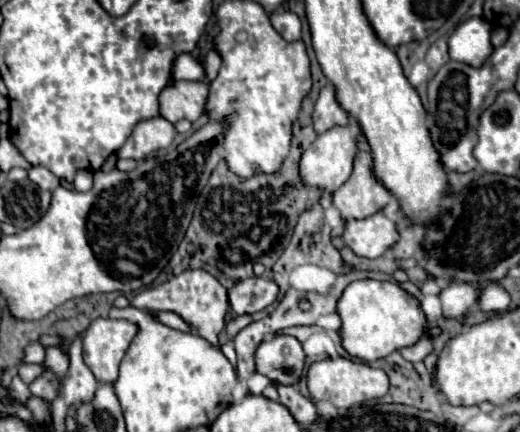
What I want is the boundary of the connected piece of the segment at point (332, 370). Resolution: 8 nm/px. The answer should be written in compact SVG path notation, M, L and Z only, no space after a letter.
M326 358L326 360L314 362L308 370L310 396L314 400L320 400L326 396L326 398L330 398L330 402L336 408L350 408L358 402L380 398L380 396L388 394L388 388L390 388L390 382L388 382L388 376L384 370L372 368L364 362L354 362L350 358L336 358L336 360Z

